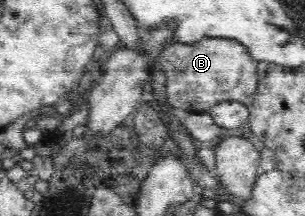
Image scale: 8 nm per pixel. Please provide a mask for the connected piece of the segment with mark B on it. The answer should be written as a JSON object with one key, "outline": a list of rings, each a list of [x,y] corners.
{"outline":[[[205,37],[191,44],[184,42],[172,42],[165,47],[163,53],[159,55],[159,63],[163,76],[166,77],[165,93],[167,102],[173,107],[193,111],[195,113],[208,112],[213,105],[221,101],[238,101],[245,106],[253,103],[253,95],[257,93],[257,63],[246,51],[243,44],[235,40],[225,38]]]}

